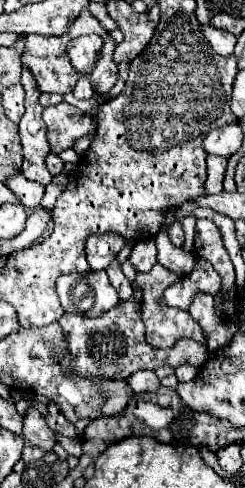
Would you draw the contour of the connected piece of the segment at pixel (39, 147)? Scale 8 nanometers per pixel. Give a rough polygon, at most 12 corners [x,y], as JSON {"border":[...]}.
{"border":[[22,71],[26,113],[18,125],[24,147],[22,175],[40,185],[52,181],[44,165],[50,153],[40,117],[40,89]]}

